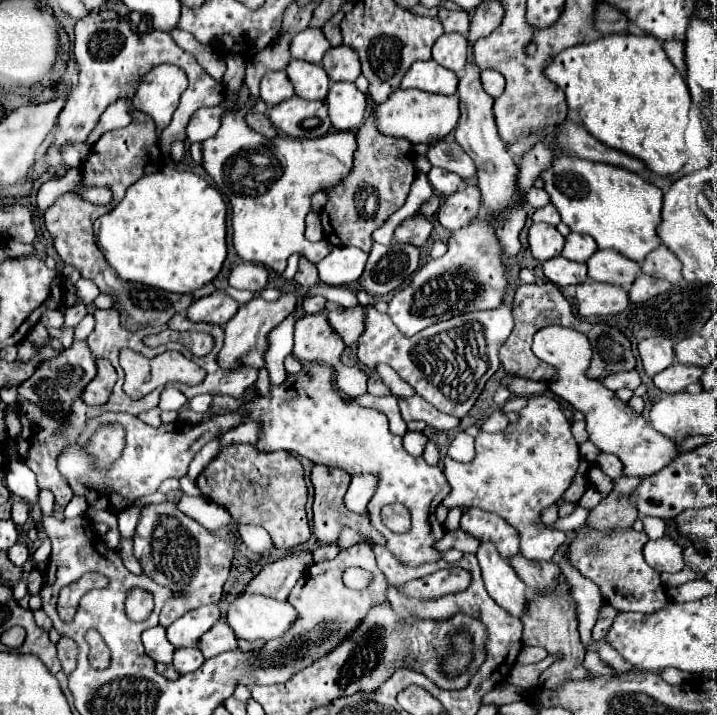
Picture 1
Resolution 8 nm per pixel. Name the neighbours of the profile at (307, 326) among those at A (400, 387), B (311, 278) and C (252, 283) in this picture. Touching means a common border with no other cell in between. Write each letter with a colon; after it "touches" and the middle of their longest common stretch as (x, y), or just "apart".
A: apart
B: apart
C: apart

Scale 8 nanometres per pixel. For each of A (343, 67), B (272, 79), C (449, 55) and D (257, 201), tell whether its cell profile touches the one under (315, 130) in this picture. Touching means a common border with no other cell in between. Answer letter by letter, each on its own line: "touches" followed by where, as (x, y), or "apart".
A: apart
B: touches (282, 101)
C: apart
D: touches (303, 138)

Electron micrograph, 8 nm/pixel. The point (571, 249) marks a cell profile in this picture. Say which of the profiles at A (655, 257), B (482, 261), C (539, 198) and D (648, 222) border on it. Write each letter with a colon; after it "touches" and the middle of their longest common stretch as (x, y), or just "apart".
A: apart
B: apart
C: apart
D: touches (589, 235)

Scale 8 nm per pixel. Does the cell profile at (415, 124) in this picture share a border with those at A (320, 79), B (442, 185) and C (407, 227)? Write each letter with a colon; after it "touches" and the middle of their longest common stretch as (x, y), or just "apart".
A: apart
B: apart
C: apart

